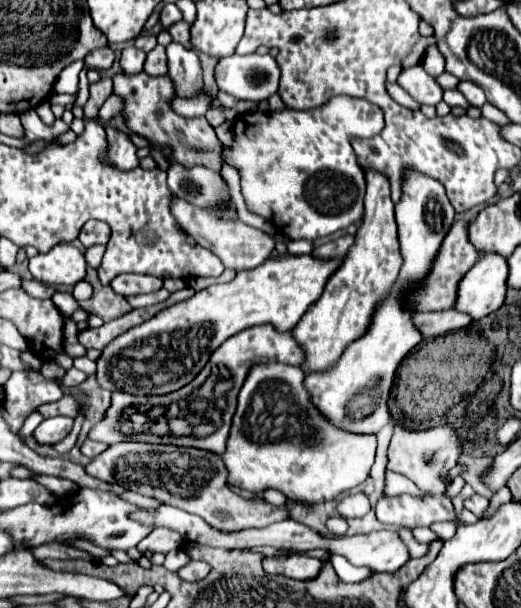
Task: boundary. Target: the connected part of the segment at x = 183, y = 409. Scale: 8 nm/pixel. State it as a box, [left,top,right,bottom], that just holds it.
[88,327,304,453]

